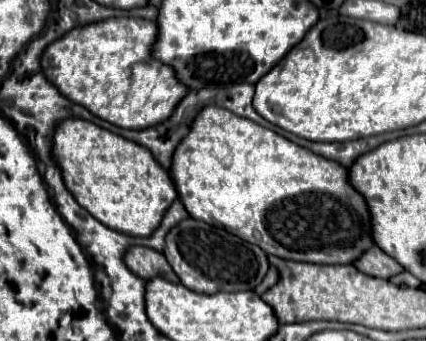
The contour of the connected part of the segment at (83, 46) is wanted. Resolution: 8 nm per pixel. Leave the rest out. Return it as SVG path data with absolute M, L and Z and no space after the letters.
M117 17L83 25L51 43L43 53L41 67L69 101L87 107L93 115L123 129L155 127L175 111L175 103L189 91L187 85L179 83L173 67L153 57L157 33L157 25L141 17Z

